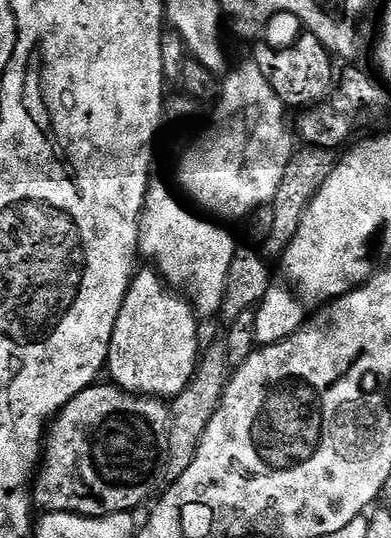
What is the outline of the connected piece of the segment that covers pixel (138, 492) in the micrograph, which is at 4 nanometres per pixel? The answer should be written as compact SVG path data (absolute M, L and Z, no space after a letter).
M94 383L92 388L75 394L47 429L43 459L31 489L33 503L42 513L109 516L112 512L133 512L157 487L162 487L165 461L169 459L168 407L160 399L135 396L112 383L101 383Z

